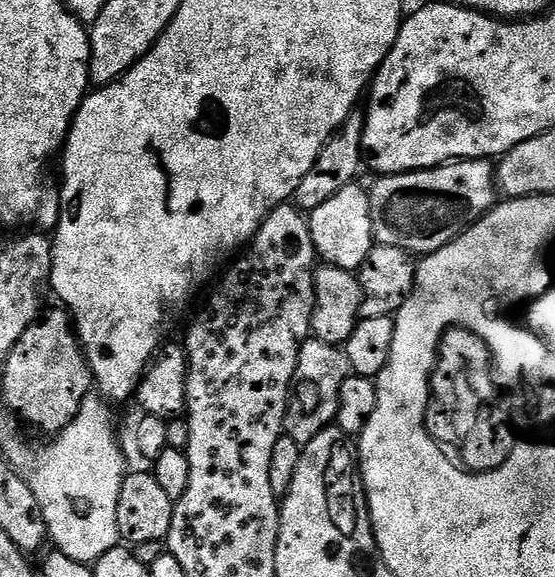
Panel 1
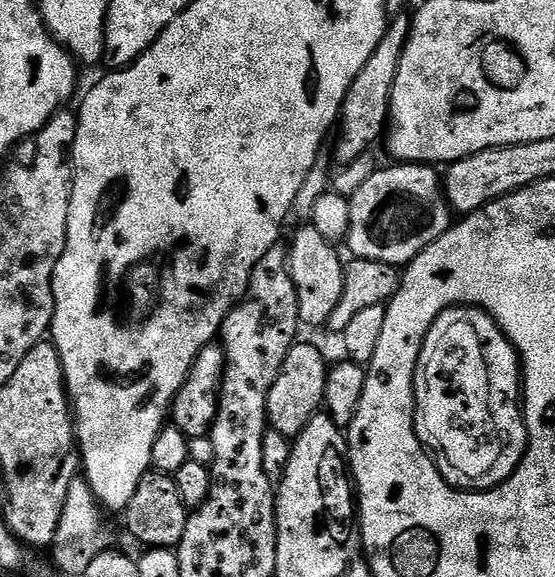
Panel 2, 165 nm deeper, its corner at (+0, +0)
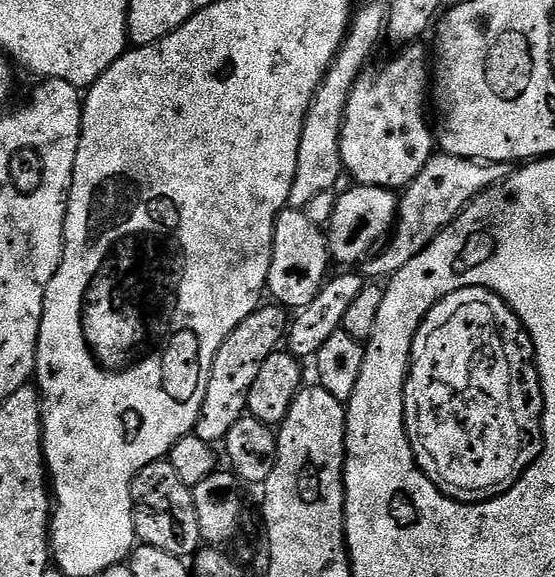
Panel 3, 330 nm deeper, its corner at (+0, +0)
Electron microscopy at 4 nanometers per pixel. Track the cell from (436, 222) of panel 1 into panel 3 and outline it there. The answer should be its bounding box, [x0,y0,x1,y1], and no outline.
[326,184,398,266]

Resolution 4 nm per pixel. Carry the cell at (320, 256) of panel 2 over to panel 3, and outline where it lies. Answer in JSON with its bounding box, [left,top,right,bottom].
[267,210,330,310]

